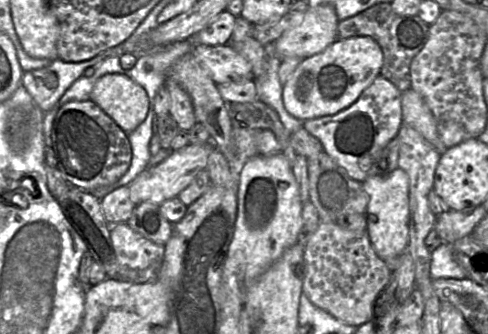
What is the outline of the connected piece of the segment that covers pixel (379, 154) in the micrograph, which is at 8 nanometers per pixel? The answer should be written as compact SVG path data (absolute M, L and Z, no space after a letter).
M379 75L355 103L331 116L307 120L303 127L322 144L348 175L361 183L367 178L386 175L398 168L398 133L403 123L402 92Z

